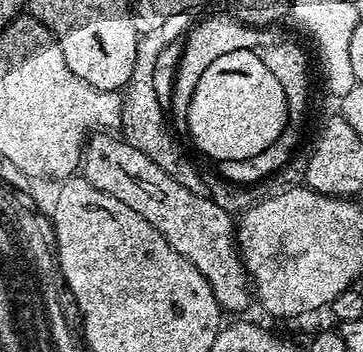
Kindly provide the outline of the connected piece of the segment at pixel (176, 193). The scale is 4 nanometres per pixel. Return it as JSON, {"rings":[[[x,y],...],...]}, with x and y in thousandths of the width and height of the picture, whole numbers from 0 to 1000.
{"rings":[[[259,381],[226,415],[223,509],[240,511],[264,540],[331,563],[342,585],[375,597],[449,670],[573,801],[595,858],[625,889],[667,886],[694,864],[694,810],[678,756],[650,713],[650,636],[576,554],[529,551],[518,528],[496,528],[485,506],[452,494],[419,449],[386,438],[375,415],[314,381]]]}

